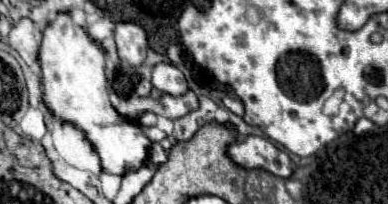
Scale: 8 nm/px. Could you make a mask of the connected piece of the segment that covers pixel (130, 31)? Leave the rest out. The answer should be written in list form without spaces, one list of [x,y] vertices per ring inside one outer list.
[[[117,23],[115,27],[117,55],[131,67],[141,67],[147,53],[147,33],[135,23]]]

